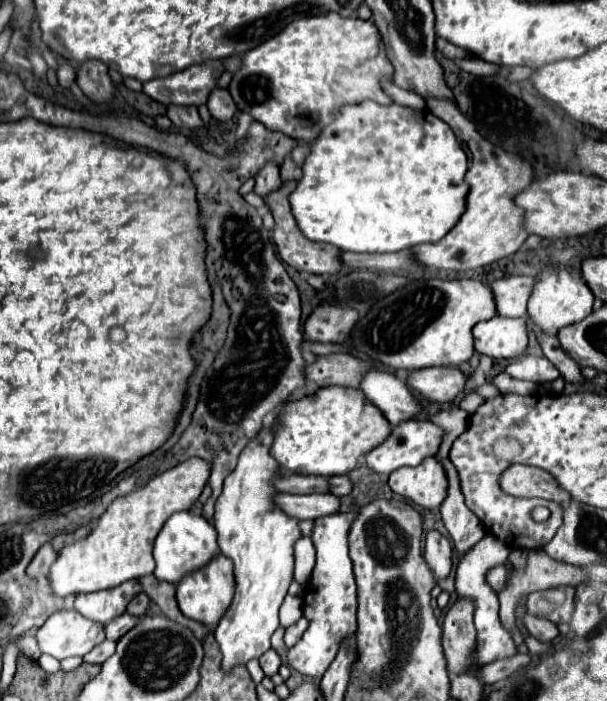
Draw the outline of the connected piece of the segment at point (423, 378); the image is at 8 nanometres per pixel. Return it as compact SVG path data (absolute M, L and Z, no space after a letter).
M439 366L439 368L425 368L409 372L407 384L417 390L427 400L433 400L437 404L451 402L455 396L459 396L465 388L467 374L459 368Z

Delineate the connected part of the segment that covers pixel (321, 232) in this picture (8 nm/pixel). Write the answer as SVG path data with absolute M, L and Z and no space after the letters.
M365 100L365 102L359 102L359 104L349 104L349 106L341 108L341 112L335 114L335 120L311 144L311 154L307 156L305 166L303 166L303 178L299 180L295 192L291 194L293 216L299 224L301 232L309 240L329 242L329 244L339 246L345 252L399 252L399 250L405 250L405 248L413 248L417 244L437 242L459 222L461 214L465 212L467 194L469 194L469 186L465 182L465 172L467 172L467 154L463 152L463 148L457 142L451 128L445 122L441 122L437 116L433 116L429 110L413 112L413 110L409 110L405 106L399 106L395 102L389 104L389 106L381 106L381 104L371 102L371 100Z

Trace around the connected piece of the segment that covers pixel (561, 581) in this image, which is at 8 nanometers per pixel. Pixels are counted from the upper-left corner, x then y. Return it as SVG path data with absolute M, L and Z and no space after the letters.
M531 550L529 552L529 560L527 560L527 566L521 570L521 572L511 572L511 578L509 582L505 584L505 588L499 592L499 602L501 602L501 608L503 608L503 616L501 616L501 624L505 626L507 632L511 632L511 636L521 642L521 634L515 626L515 606L519 602L519 598L523 594L531 594L531 592L537 592L537 590L547 590L547 588L559 588L559 586L579 586L583 582L587 582L589 576L583 568L577 568L577 566L571 566L571 564L563 564L563 562L557 562L553 558L549 558L545 554L545 550Z

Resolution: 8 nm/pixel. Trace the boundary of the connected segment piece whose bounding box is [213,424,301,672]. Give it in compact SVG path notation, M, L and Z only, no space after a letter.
M273 424L263 426L255 438L247 442L243 448L237 468L225 478L223 492L215 502L215 530L217 530L217 542L221 554L233 560L235 566L235 596L221 618L221 622L215 628L215 640L223 652L223 670L233 670L233 666L247 664L251 658L259 658L271 648L271 636L279 628L279 606L283 604L283 598L287 596L287 588L293 580L293 564L295 564L295 554L293 546L301 538L299 530L299 520L287 516L279 506L275 506L273 496L279 492L273 486L273 480L279 476L279 464L277 460L269 454L269 448L273 444Z

